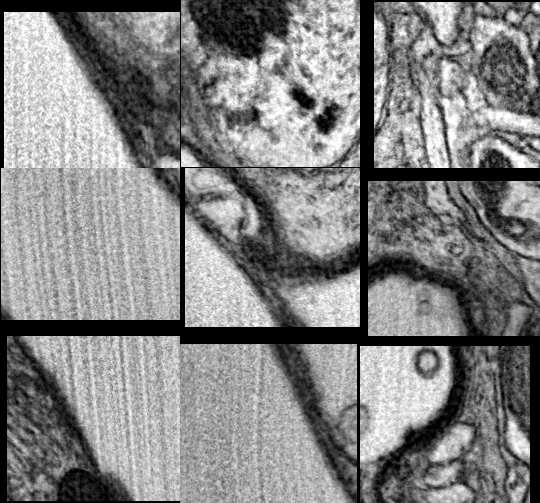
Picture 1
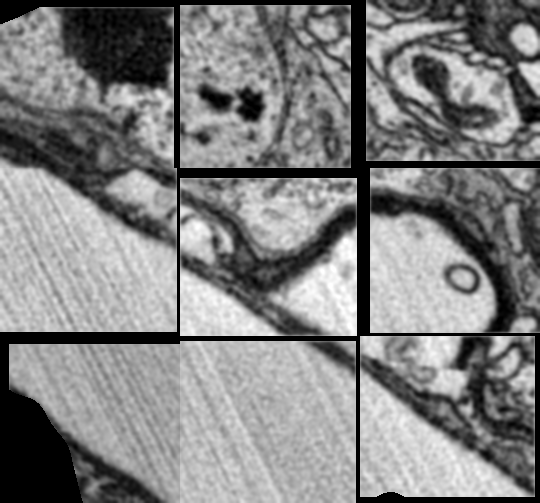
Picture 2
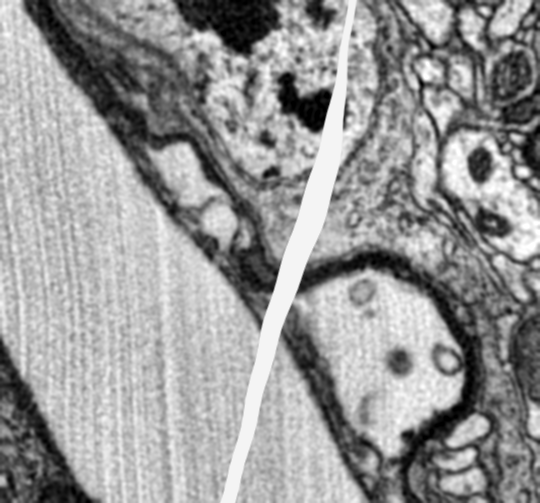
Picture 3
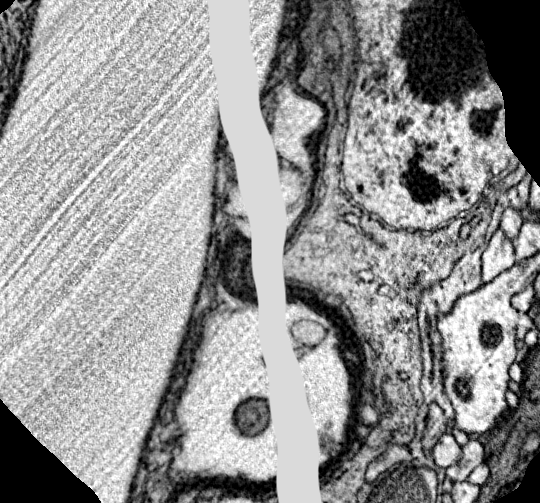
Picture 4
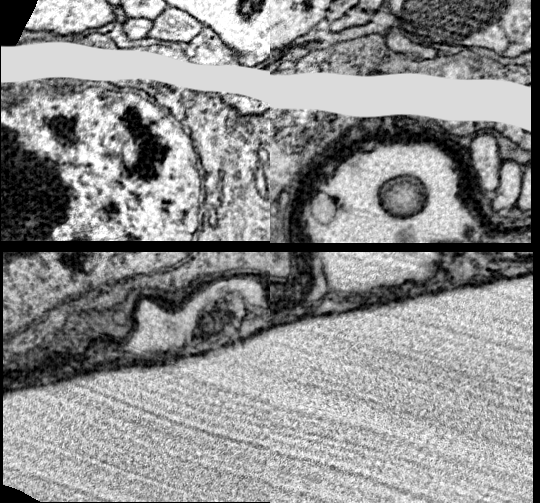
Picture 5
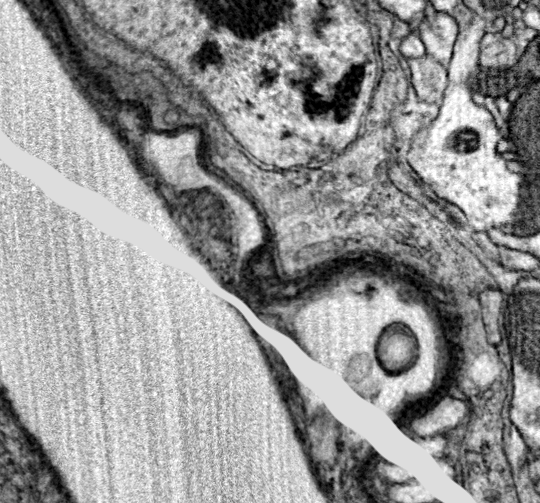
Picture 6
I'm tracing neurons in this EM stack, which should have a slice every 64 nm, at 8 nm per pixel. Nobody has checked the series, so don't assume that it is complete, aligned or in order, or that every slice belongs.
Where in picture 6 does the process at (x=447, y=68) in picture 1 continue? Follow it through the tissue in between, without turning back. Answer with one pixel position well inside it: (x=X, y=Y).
(x=410, y=44)

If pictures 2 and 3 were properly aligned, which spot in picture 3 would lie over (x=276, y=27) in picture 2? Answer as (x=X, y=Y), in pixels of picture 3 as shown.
(x=390, y=58)

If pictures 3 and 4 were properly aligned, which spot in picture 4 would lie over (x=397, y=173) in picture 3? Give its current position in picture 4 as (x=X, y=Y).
(x=426, y=280)

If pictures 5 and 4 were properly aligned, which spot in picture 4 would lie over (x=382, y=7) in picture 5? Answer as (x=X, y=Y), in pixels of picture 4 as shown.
(x=429, y=452)

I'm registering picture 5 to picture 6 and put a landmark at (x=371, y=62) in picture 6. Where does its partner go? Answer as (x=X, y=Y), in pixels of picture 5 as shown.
(x=127, y=98)

